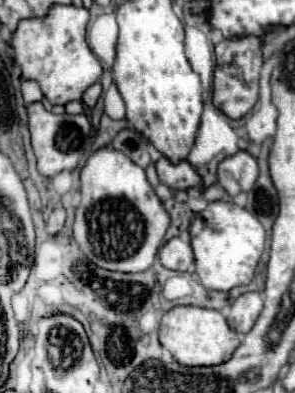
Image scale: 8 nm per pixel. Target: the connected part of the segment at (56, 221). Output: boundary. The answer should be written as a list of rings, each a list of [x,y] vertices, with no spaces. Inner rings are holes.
[[[57,205],[47,219],[47,233],[57,235],[63,229],[63,225],[65,225],[65,209],[61,205]]]

